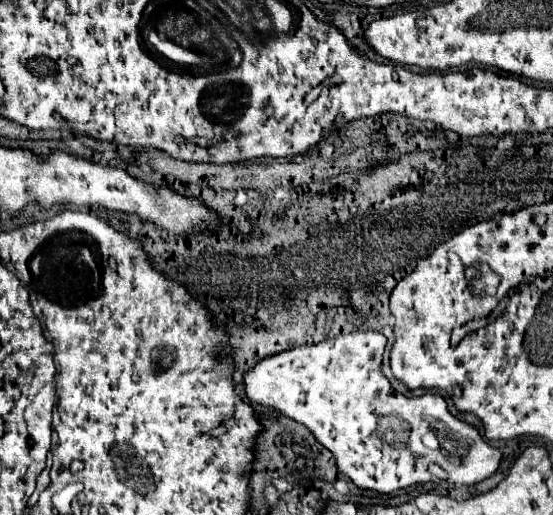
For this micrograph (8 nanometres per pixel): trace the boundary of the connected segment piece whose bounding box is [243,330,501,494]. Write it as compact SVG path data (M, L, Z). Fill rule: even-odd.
M359 330L359 332L351 332L351 334L345 334L345 336L339 336L339 338L331 338L331 340L327 340L327 342L319 342L319 344L315 344L315 346L301 346L301 348L293 348L293 350L279 352L279 354L275 354L275 356L271 356L271 358L263 358L263 362L257 362L257 366L255 366L253 370L249 370L249 372L245 374L245 378L243 378L247 396L249 396L249 400L251 400L253 404L271 406L271 408L279 410L281 414L285 414L285 416L289 416L289 418L293 418L293 420L305 424L305 426L315 434L315 438L335 456L335 462L337 462L339 472L345 474L345 476L347 476L357 488L361 488L361 490L375 490L375 492L381 492L381 494L391 494L391 492L401 490L401 488L405 488L405 486L425 484L425 482L431 480L431 474L429 474L429 470L427 470L429 464L439 464L439 466L443 466L443 468L449 472L449 480L451 480L453 484L473 486L473 484L477 484L477 482L489 478L489 476L499 468L501 450L493 450L493 446L489 446L489 444L479 436L479 432L477 432L473 426L469 426L469 424L461 422L459 418L455 418L455 416L447 410L447 402L443 400L443 396L439 396L439 394L423 394L423 396L417 396L417 398L407 398L407 396L403 396L403 394L391 392L391 384L389 384L389 380L385 378L385 374L381 372L381 360L383 360L385 342L387 342L385 336L379 334L379 332L361 332L361 330ZM437 426L445 430L445 438L451 438L451 440L455 440L455 442L459 444L459 446L457 446L459 456L455 458L455 460L459 460L459 462L455 462L453 458L449 458L445 452L429 450L429 448L423 446L423 442L421 442L423 434L435 430Z

